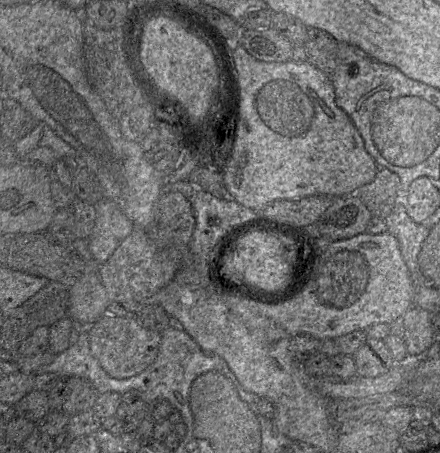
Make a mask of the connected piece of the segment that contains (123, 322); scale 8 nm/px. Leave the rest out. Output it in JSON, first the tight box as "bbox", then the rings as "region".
{"bbox":[88,315,161,379],"region":[[[103,315],[88,326],[92,355],[101,367],[113,378],[127,379],[146,370],[155,361],[161,333],[144,328],[136,319]]]}

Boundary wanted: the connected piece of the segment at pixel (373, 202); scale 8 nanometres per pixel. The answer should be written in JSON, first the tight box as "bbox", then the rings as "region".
{"bbox":[355,164,399,219],"region":[[[377,164],[377,173],[372,182],[358,188],[355,195],[367,207],[372,216],[385,219],[398,200],[399,176]]]}

